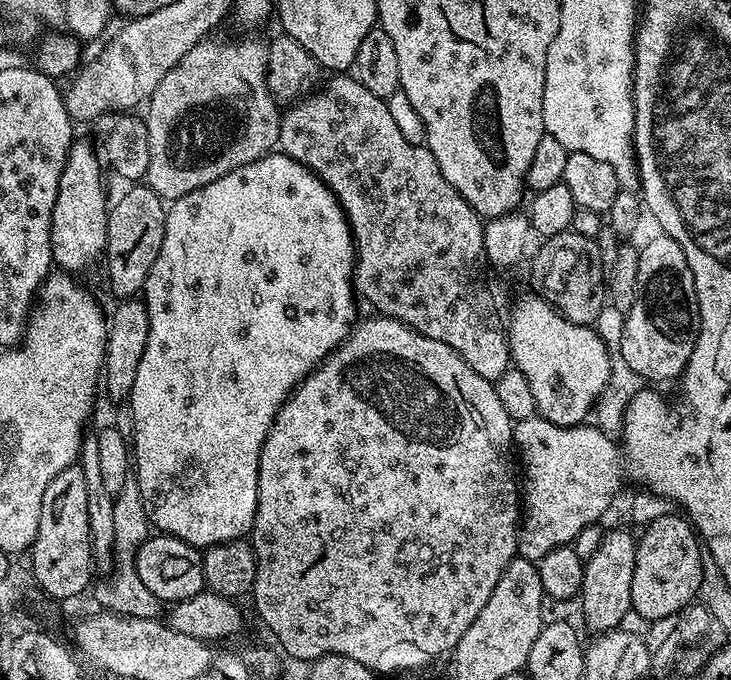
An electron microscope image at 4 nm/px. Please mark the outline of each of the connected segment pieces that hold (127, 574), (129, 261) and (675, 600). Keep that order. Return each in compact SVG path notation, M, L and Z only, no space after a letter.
M128 467L125 475L125 484L121 489L114 494L114 513L113 513L113 525L114 525L114 565L111 576L102 578L93 585L92 595L94 594L95 600L100 603L103 609L111 612L116 612L120 615L128 615L132 617L140 618L152 618L157 619L160 612L159 608L162 608L161 603L154 597L154 594L150 593L150 590L143 585L140 577L138 576L136 568L137 550L141 548L142 542L148 540L150 535L150 525L145 514L145 504L142 502L141 490L138 488L138 478L135 467Z
M147 186L129 188L132 189L108 210L106 264L108 260L108 284L116 298L132 298L143 289L150 266L154 266L154 258L158 258L158 250L162 250L168 217L165 201L154 189Z
M660 514L639 533L634 558L634 586L630 586L632 610L643 618L658 619L679 614L697 599L706 571L706 556L698 533L683 515Z

